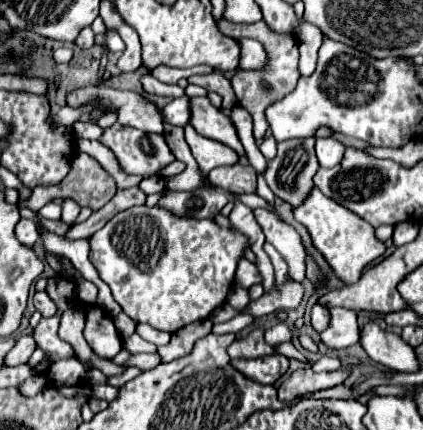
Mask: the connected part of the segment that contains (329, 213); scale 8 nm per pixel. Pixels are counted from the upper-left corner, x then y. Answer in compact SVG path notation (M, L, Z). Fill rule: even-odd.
M316 187L312 189L312 193L304 201L304 205L294 207L294 217L310 231L314 247L326 257L326 261L330 263L334 273L348 285L356 283L362 275L362 269L366 265L370 265L372 261L376 261L378 257L382 257L386 251L386 245L376 239L374 227L368 221L364 221L356 213L348 211L346 207L338 205L336 201L330 201Z

